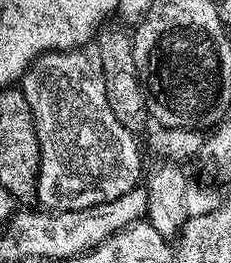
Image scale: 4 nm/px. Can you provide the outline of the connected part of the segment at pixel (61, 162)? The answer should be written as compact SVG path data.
M86 45L43 53L20 78L19 88L30 105L38 135L39 169L35 197L42 208L52 212L85 210L112 202L138 186L143 170L137 139L117 119L109 105L98 48Z

